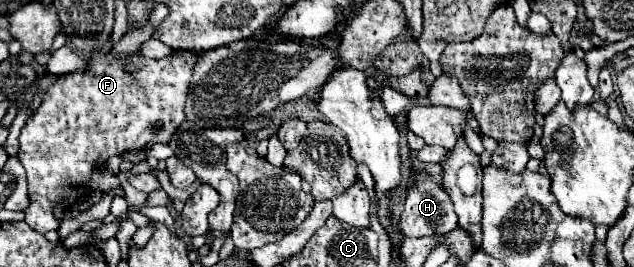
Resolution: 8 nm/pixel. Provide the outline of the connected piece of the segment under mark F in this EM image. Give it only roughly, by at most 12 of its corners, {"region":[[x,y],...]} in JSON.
{"region":[[97,54],[19,136],[31,206],[57,230],[93,168],[167,144],[195,56]]}

